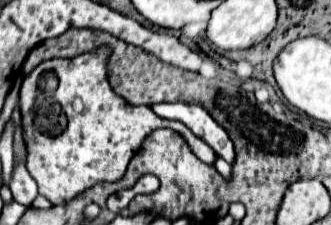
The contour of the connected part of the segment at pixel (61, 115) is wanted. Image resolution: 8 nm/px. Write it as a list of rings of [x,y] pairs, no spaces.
[[[106,45],[74,59],[42,61],[22,81],[20,113],[22,135],[28,143],[28,171],[36,179],[40,195],[54,205],[72,201],[92,187],[88,183],[122,179],[130,159],[140,151],[142,141],[162,127],[178,131],[200,161],[212,165],[216,157],[180,121],[160,119],[150,107],[134,107],[112,91],[106,79]]]

